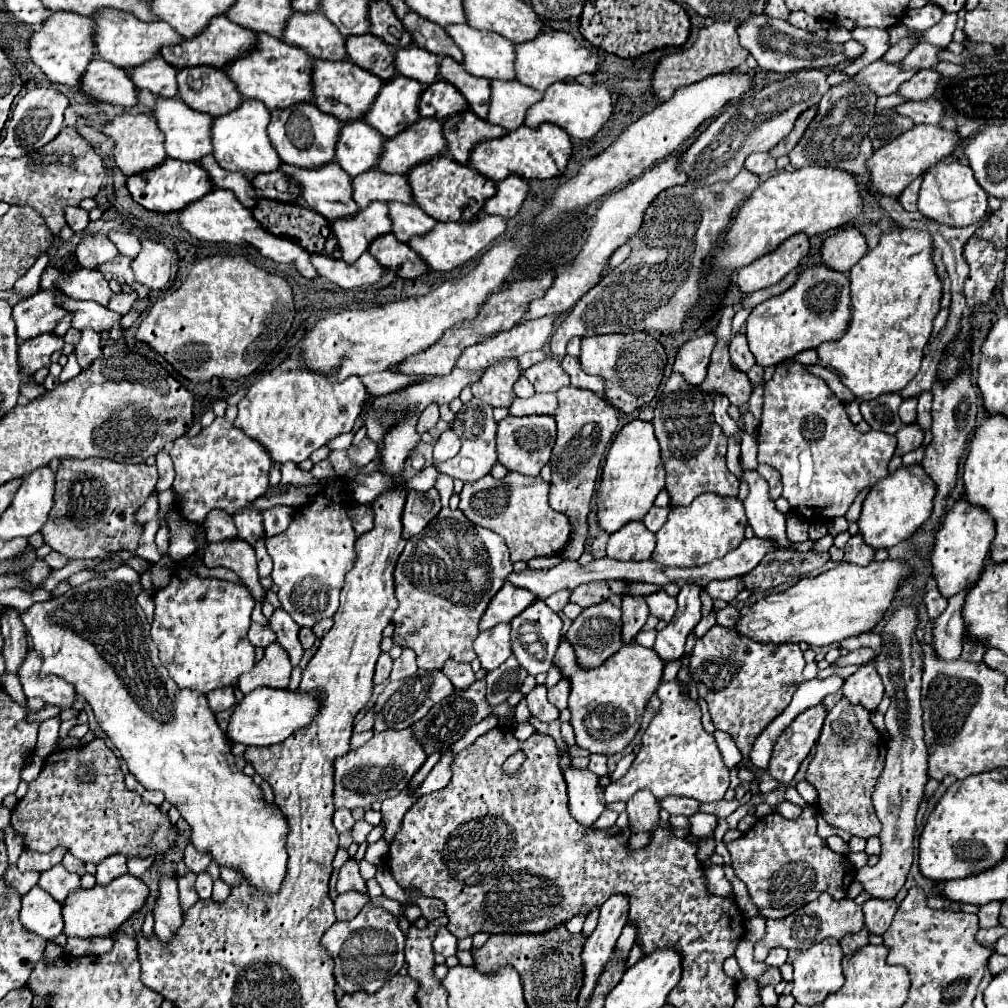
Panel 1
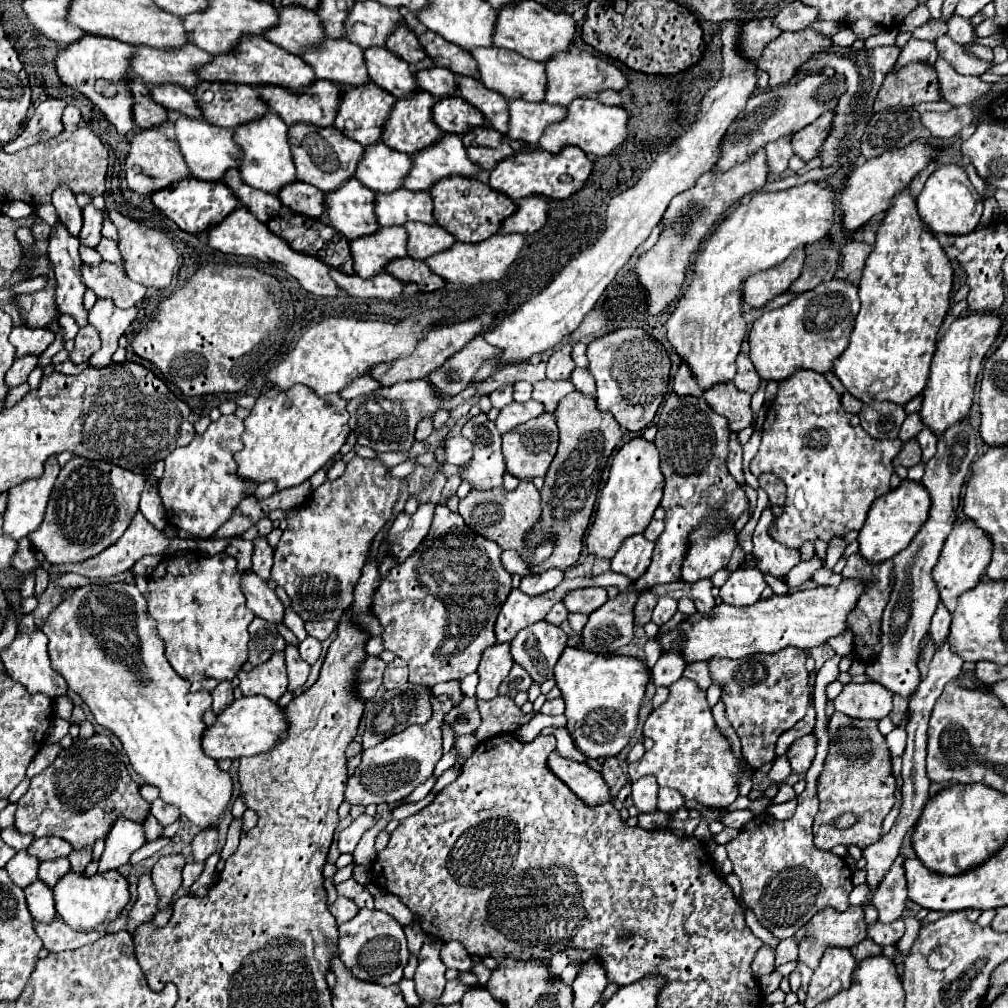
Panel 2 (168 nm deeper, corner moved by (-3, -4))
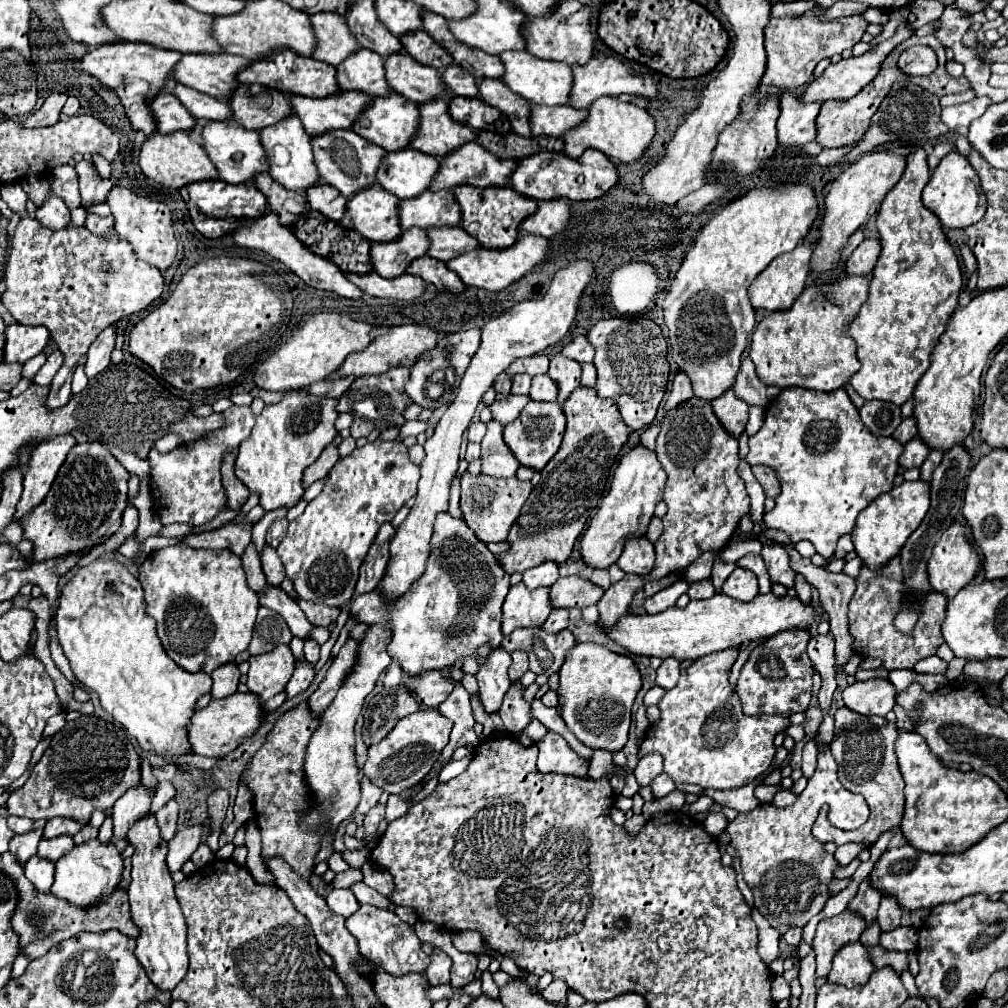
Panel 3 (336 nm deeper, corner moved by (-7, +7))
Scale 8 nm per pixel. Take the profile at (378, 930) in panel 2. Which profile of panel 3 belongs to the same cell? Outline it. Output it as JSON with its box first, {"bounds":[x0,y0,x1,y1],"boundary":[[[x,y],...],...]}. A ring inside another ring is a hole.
{"bounds":[345,905,429,975],"boundary":[[[361,905],[351,917],[345,921],[349,933],[359,943],[359,953],[387,971],[389,975],[407,975],[407,973],[423,973],[427,969],[429,957],[421,951],[421,941],[415,935],[413,927],[403,923],[393,911],[379,909],[373,905]]]}

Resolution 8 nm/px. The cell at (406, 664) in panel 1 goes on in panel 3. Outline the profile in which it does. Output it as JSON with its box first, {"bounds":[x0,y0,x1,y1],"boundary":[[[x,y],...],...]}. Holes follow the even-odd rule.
{"bounds":[385,659,403,687],"boundary":[[[393,659],[393,663],[389,665],[387,673],[385,673],[385,687],[393,687],[393,685],[399,685],[403,679],[403,669],[399,667],[399,663]]]}

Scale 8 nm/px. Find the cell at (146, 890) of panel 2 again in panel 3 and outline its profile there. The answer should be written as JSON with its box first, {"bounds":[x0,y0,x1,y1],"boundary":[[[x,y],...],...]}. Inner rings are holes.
{"bounds":[127,815,189,991],"boundary":[[[153,815],[139,819],[139,823],[133,825],[127,835],[127,841],[135,845],[133,873],[131,873],[133,881],[127,889],[131,919],[139,929],[135,955],[155,987],[163,991],[173,991],[177,983],[185,977],[189,961],[187,961],[187,949],[185,949],[187,927],[185,927],[185,919],[179,909],[179,903],[175,899],[171,873],[167,871],[167,865],[165,865],[167,841],[161,837],[161,831]]]}

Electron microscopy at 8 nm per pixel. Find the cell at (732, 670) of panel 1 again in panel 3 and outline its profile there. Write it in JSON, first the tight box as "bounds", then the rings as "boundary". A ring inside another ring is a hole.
{"bounds":[739,629,813,715],"boundary":[[[805,629],[783,631],[759,643],[745,661],[739,675],[739,699],[745,715],[793,715],[807,711],[811,703],[813,667],[807,657],[807,643],[811,633]]]}

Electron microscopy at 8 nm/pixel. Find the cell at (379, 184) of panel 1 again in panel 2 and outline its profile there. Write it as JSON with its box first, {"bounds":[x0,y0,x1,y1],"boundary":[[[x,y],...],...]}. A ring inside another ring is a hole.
{"bounds":[375,188,435,226],"boundary":[[[399,188],[393,194],[377,194],[375,212],[381,226],[403,226],[405,222],[435,224],[433,198],[429,192]]]}

